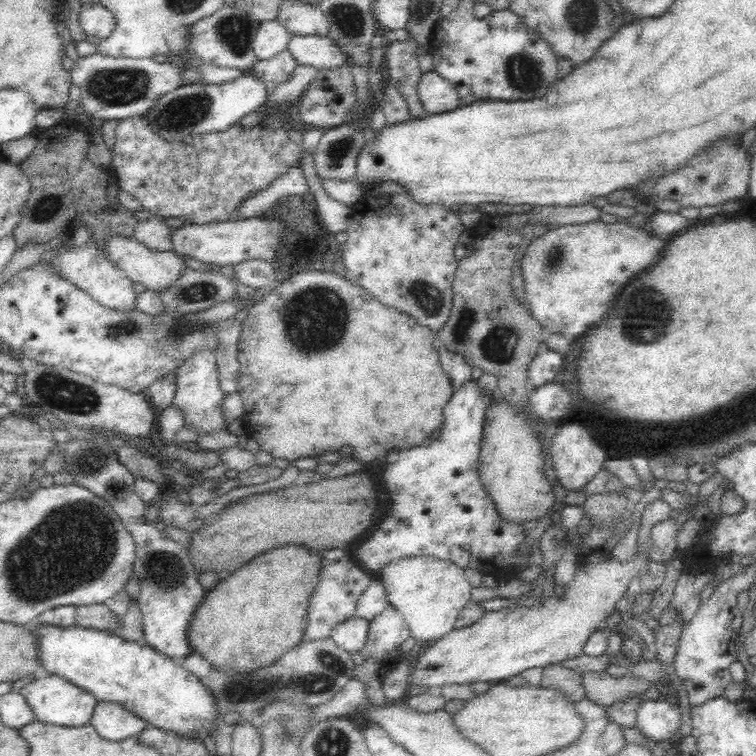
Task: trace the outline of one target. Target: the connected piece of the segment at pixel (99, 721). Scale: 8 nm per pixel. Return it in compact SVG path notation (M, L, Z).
M108 701L97 702L89 725L108 742L122 742L126 738L136 737L142 730L151 727L150 723L143 721L134 713Z

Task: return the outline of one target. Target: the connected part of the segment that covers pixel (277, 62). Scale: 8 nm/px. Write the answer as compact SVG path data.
M284 50L268 60L257 60L248 72L262 79L262 83L266 85L266 100L269 101L276 87L292 76L296 65L294 57L288 50Z

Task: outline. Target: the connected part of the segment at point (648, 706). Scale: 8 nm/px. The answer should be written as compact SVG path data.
M667 697L659 700L648 699L638 707L635 728L646 739L668 749L671 738L681 728L680 709L670 703Z

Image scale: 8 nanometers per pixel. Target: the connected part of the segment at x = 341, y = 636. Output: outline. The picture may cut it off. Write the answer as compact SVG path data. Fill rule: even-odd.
M354 615L333 628L331 639L347 653L360 653L369 637L369 622Z

